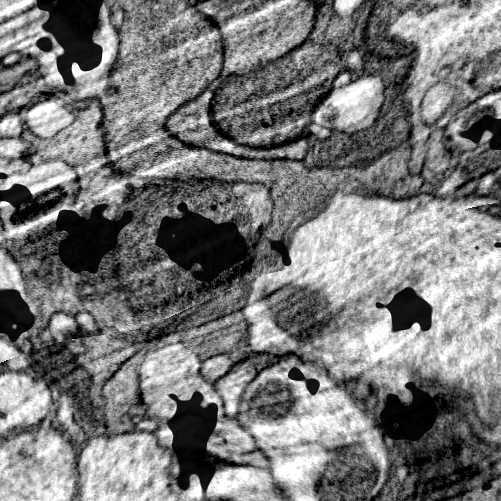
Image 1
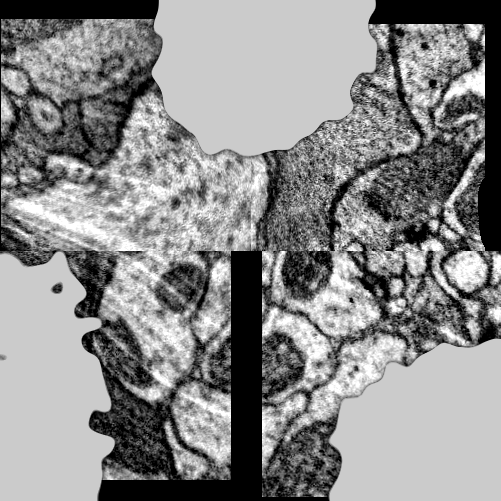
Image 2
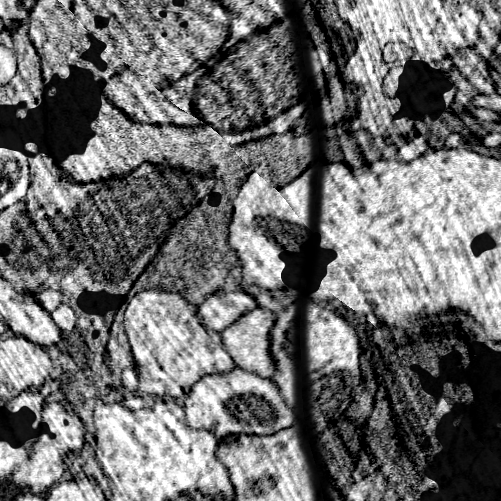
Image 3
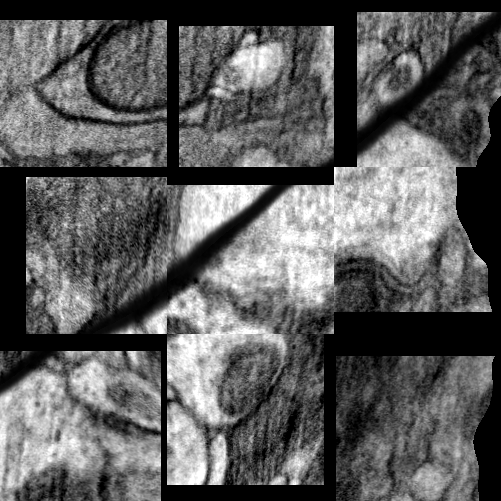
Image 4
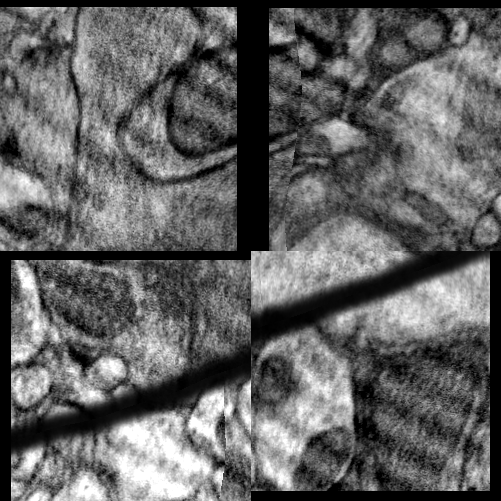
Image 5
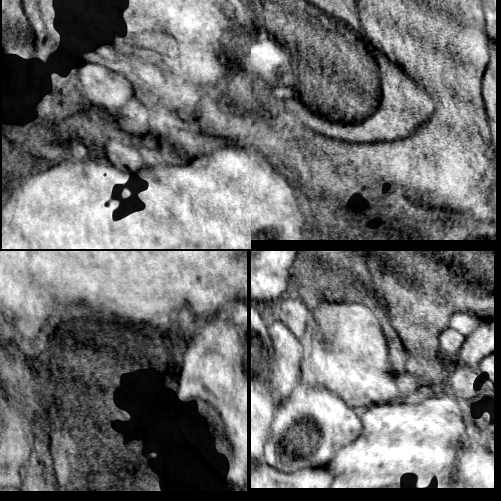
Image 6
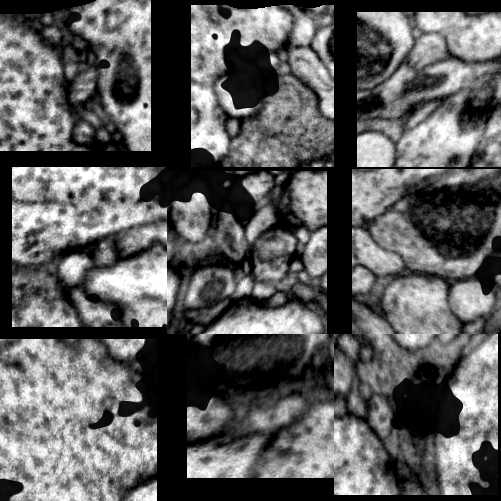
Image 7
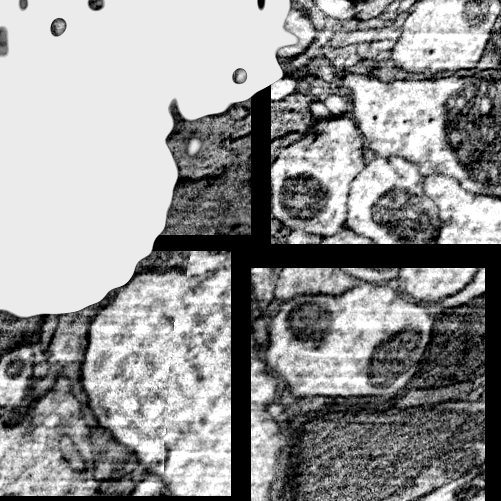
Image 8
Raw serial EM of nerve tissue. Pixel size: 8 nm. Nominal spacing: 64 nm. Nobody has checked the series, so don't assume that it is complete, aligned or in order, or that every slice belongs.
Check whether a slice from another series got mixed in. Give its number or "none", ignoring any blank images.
7

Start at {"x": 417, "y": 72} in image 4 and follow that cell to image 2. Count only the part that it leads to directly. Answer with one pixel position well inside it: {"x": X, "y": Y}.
{"x": 16, "y": 81}

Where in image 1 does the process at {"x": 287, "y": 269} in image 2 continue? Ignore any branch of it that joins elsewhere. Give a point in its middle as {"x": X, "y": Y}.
{"x": 171, "y": 388}

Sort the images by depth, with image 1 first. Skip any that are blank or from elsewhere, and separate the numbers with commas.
1, 4, 3, 6, 5, 8, 2

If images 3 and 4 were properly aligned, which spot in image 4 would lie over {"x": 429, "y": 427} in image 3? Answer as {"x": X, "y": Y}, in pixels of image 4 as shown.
{"x": 366, "y": 433}

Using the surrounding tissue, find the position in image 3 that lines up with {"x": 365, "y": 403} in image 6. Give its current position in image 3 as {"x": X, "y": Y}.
{"x": 172, "y": 395}

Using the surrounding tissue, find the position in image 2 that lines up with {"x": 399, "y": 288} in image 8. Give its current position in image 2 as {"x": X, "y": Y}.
{"x": 192, "y": 381}

